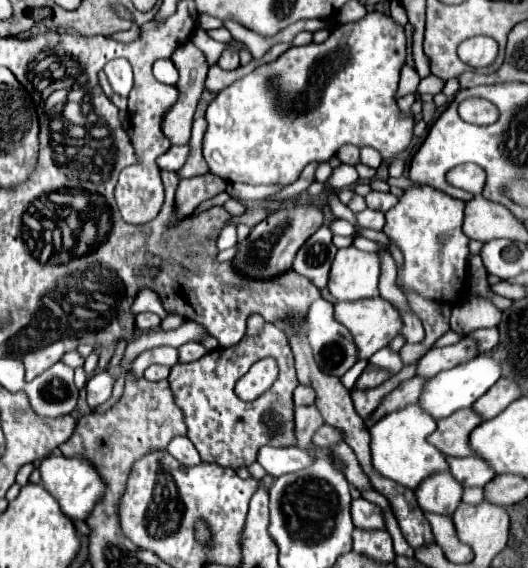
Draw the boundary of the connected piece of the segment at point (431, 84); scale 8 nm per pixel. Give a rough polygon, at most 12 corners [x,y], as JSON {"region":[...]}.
{"region":[[430,74],[418,84],[418,94],[438,94],[444,84]]}

